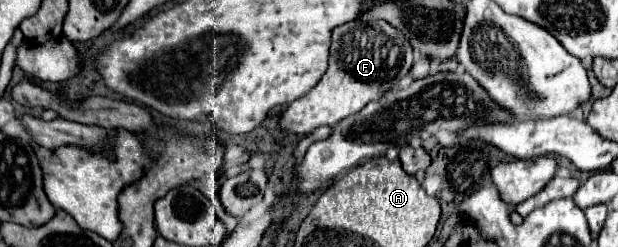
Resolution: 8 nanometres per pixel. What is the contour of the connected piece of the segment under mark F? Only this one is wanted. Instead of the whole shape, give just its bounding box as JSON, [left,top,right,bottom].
[280,21,412,135]

